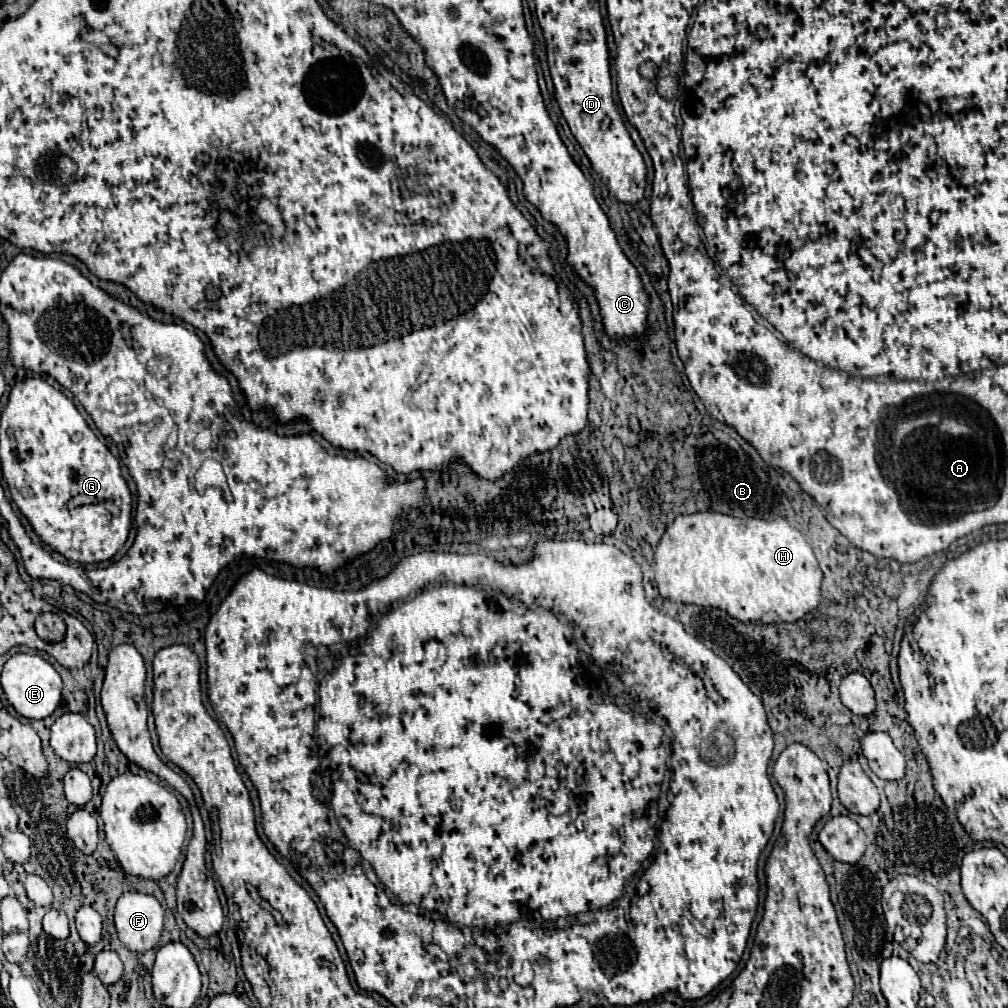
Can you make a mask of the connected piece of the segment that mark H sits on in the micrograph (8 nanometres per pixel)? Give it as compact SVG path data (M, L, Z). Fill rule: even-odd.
M697 512L677 516L665 530L655 550L655 580L659 584L659 594L667 600L719 608L745 624L779 624L797 622L817 608L821 600L823 572L807 538L783 518L767 522L761 518L733 518L717 512Z

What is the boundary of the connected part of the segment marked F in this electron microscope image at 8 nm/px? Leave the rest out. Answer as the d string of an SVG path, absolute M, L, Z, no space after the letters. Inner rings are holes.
M125 892L117 900L115 930L125 948L135 954L153 950L161 938L163 908L155 896Z

